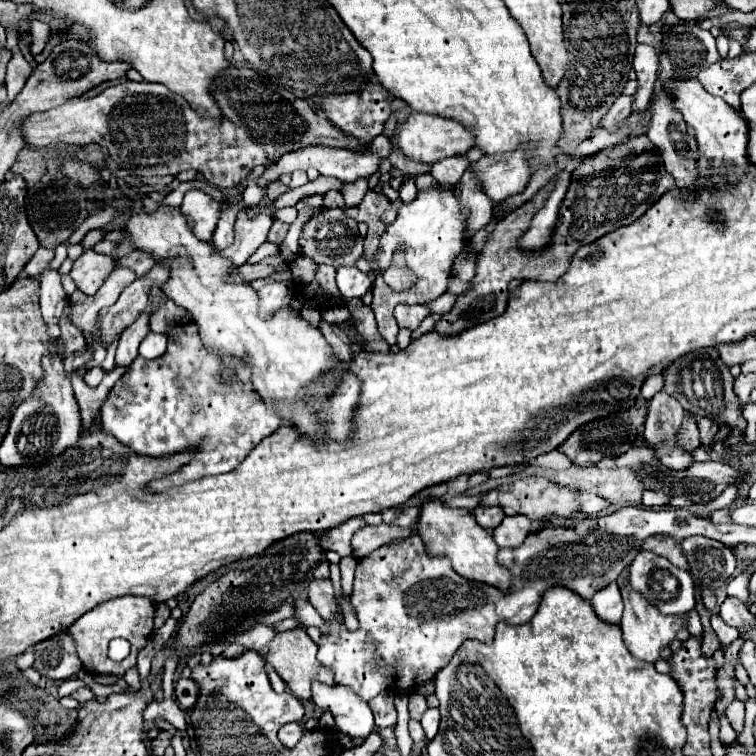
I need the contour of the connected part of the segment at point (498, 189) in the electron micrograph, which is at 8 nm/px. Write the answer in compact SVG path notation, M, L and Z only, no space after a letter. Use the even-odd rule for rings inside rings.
M506 154L506 158L486 158L470 162L468 172L474 174L476 184L492 200L500 202L526 188L532 170L526 170L526 158L522 154Z

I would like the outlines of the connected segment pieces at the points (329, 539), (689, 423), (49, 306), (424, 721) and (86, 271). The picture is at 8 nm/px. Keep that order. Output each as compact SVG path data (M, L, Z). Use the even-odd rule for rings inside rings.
M362 516L350 518L350 520L342 522L340 526L328 530L328 534L322 536L322 546L326 546L326 550L338 552L340 556L352 556L354 554L354 548L350 544L350 540L364 526L366 526L366 522L364 522Z
M684 414L684 420L682 420L682 426L680 430L676 432L674 436L674 444L680 446L680 448L686 448L686 450L694 450L700 446L700 438L698 438L698 424L696 420L692 418L692 414Z
M48 264L40 274L40 308L42 308L44 320L50 326L52 338L60 336L56 322L58 322L58 316L62 314L66 304L68 304L68 296L62 290L60 274L58 274L58 270L52 270L50 264Z
M428 708L428 710L422 714L420 724L422 724L424 732L426 732L426 738L432 740L432 738L436 736L438 724L440 724L440 712L438 712L438 708Z
M86 250L74 262L70 276L76 282L78 290L92 296L92 294L96 294L98 286L102 286L102 282L106 280L106 274L110 274L110 270L114 270L114 266L116 266L114 258L98 254L94 250Z

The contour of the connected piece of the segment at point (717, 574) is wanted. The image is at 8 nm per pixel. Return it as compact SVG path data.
M690 536L680 542L688 560L690 574L704 588L716 590L724 586L736 570L736 558L728 546L706 536Z

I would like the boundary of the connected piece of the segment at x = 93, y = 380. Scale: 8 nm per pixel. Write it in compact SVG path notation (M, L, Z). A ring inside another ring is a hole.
M94 366L94 368L90 368L90 370L86 372L86 376L84 376L84 382L86 382L90 388L96 388L96 386L100 384L102 376L104 376L104 370L102 370L102 366Z

